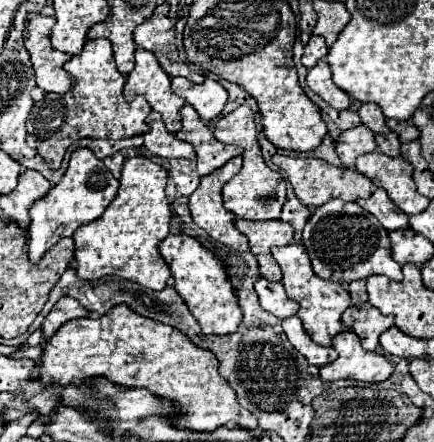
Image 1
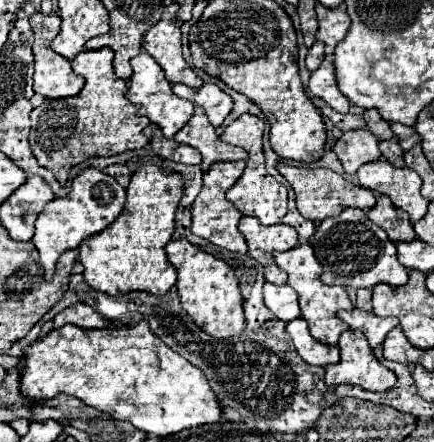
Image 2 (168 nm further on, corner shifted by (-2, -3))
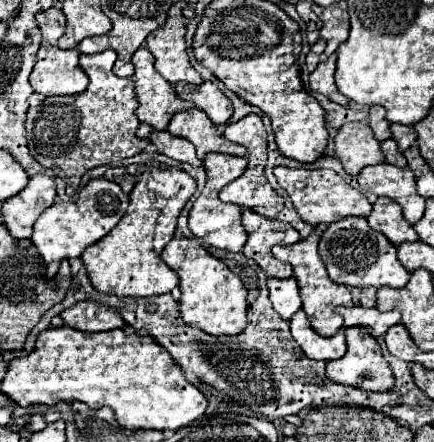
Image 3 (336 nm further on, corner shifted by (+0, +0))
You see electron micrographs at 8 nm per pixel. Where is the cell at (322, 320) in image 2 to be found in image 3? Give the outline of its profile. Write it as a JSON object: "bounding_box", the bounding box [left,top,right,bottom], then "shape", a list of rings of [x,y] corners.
{"bounding_box":[273,235,353,337],"shape":[[[309,235],[293,245],[287,245],[287,247],[275,245],[273,255],[275,255],[275,259],[289,263],[293,267],[293,277],[299,283],[299,291],[301,291],[301,299],[303,299],[303,311],[307,313],[307,319],[311,321],[313,331],[319,333],[321,337],[331,337],[331,335],[337,335],[341,329],[345,329],[343,319],[333,309],[337,305],[353,305],[353,301],[351,301],[349,287],[337,285],[327,277],[325,265],[317,253],[317,245],[319,245],[319,235]]]}

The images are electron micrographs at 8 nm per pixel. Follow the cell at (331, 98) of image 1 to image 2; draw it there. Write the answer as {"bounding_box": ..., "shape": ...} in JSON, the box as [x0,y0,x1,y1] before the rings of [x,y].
{"bounding_box":[309,56,349,114],"shape":[[[325,56],[321,66],[311,74],[309,80],[309,90],[325,100],[333,110],[347,114],[349,112],[349,100],[339,92],[337,82],[335,82],[335,66],[333,66],[333,56]]]}

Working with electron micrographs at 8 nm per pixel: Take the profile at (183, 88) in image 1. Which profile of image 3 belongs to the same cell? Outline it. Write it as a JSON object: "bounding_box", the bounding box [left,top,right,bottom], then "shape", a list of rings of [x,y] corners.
{"bounding_box":[175,81,233,125],"shape":[[[205,81],[201,85],[189,85],[189,83],[177,83],[175,85],[175,93],[179,97],[183,97],[183,101],[191,101],[195,103],[195,107],[203,109],[207,113],[207,117],[215,123],[221,125],[225,121],[229,121],[229,117],[233,115],[233,105],[231,101],[221,93],[221,89],[211,83]]]}

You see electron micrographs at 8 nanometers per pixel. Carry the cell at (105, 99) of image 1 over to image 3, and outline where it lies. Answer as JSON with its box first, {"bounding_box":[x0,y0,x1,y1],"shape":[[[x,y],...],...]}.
{"bounding_box":[25,49,149,179],"shape":[[[111,49],[95,55],[79,55],[79,65],[89,77],[89,87],[71,99],[75,109],[61,109],[61,97],[47,97],[27,111],[25,127],[29,151],[43,167],[53,169],[61,179],[79,179],[87,169],[133,157],[149,145],[149,139],[135,135],[141,125],[135,115],[135,107],[139,105],[133,93],[135,83],[111,71],[115,59],[117,53]]]}

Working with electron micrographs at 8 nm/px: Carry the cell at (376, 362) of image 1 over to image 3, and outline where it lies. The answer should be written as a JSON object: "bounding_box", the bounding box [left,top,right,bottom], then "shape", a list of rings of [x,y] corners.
{"bounding_box":[327,327,395,391],"shape":[[[361,327],[345,329],[345,337],[347,337],[347,353],[337,361],[327,363],[327,377],[335,383],[353,385],[365,391],[389,391],[395,379],[393,379],[389,363],[381,355],[377,341],[371,335],[367,335],[367,331],[363,331]]]}

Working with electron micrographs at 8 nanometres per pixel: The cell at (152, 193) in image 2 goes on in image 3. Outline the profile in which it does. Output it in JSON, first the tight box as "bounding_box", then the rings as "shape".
{"bounding_box":[81,167,195,297],"shape":[[[169,167],[157,173],[143,173],[129,195],[131,201],[123,219],[107,237],[87,247],[81,255],[91,285],[101,293],[117,293],[119,297],[153,297],[177,287],[177,273],[161,261],[161,251],[173,239],[177,217],[195,187],[195,179],[181,169]]]}

